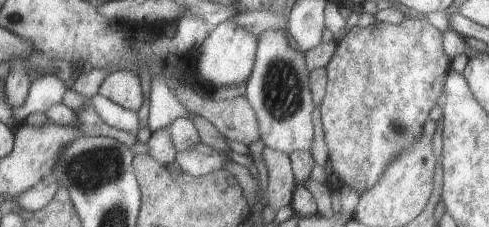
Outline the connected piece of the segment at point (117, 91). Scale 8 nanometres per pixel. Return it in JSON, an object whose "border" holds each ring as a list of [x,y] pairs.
{"border":[[[128,70],[111,71],[100,85],[98,93],[134,112],[138,112],[144,102],[140,78]]]}

